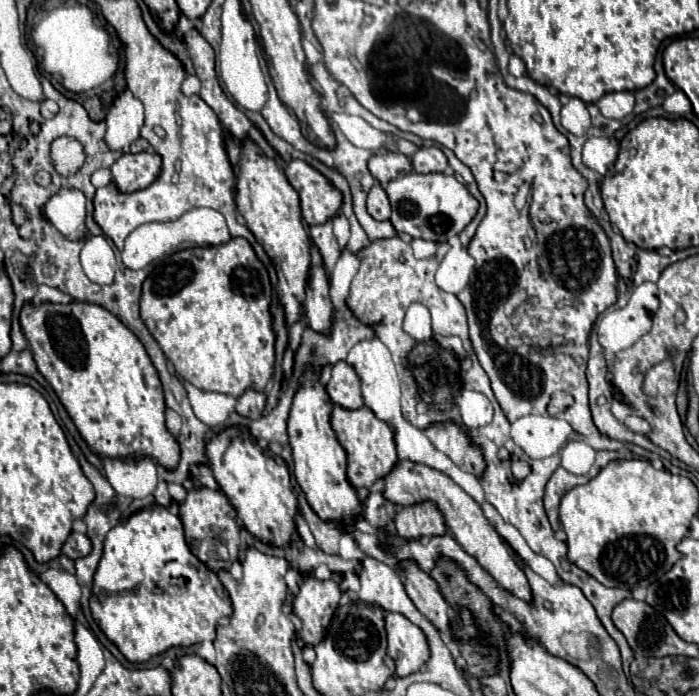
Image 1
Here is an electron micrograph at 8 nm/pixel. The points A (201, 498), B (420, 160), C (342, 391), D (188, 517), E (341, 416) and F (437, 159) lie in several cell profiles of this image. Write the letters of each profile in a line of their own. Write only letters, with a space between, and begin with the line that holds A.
A D
B F
C
E

